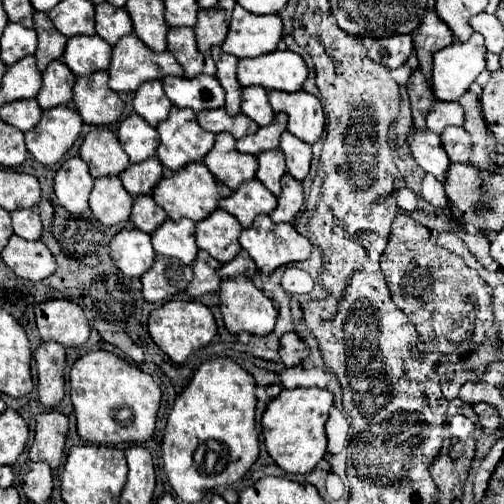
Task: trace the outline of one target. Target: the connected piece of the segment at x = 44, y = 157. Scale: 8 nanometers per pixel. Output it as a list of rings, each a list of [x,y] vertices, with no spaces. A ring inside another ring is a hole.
[[[56,106],[46,110],[42,120],[28,130],[26,148],[42,164],[56,164],[72,148],[82,130],[82,118],[74,108]]]

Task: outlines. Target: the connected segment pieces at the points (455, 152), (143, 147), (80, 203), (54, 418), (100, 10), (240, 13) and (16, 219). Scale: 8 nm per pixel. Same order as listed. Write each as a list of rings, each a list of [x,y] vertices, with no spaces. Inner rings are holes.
[[[462,126],[444,128],[444,132],[440,134],[440,142],[450,162],[470,164],[470,136]]]
[[[132,112],[120,122],[118,140],[124,152],[128,154],[130,162],[142,162],[156,154],[158,132],[154,126],[146,124],[146,120],[142,120],[136,112]]]
[[[78,156],[64,160],[54,176],[54,192],[58,196],[58,202],[74,214],[80,214],[88,208],[92,184],[94,180],[86,168],[86,162]]]
[[[50,410],[36,416],[36,434],[30,444],[30,460],[48,462],[50,468],[58,468],[68,434],[68,418],[62,412]]]
[[[102,2],[94,10],[94,22],[96,22],[96,34],[104,38],[108,44],[116,44],[118,38],[132,32],[130,16],[124,8],[114,8],[108,2]]]
[[[236,6],[230,30],[220,48],[236,58],[254,58],[274,52],[282,40],[282,20],[278,14],[256,16]]]
[[[36,208],[14,210],[12,212],[12,228],[14,228],[14,234],[18,234],[26,240],[38,240],[42,234],[42,222],[38,216],[38,210]]]

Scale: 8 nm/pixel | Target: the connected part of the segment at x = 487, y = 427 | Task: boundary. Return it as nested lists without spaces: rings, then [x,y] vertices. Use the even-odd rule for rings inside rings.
[[[472,404],[472,410],[478,414],[480,428],[484,430],[484,434],[492,434],[498,430],[498,414],[488,404]]]

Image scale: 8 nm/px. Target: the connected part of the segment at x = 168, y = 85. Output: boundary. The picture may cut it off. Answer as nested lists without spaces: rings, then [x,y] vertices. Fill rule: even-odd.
[[[206,74],[194,78],[166,76],[162,80],[162,86],[176,108],[192,108],[194,112],[202,112],[224,106],[224,92],[216,76]]]

